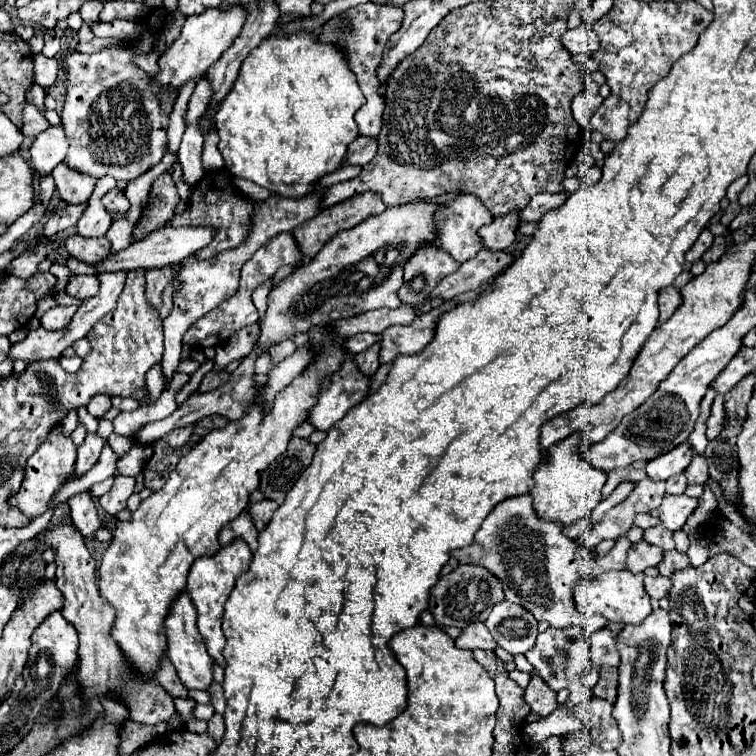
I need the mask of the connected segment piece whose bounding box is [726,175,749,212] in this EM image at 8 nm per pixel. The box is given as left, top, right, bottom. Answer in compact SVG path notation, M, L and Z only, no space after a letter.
M744 175L736 181L734 181L730 187L728 187L726 192L726 197L730 200L730 206L728 207L728 211L737 212L740 211L739 205L738 205L738 196L740 192L746 187L748 184L749 177L748 175Z

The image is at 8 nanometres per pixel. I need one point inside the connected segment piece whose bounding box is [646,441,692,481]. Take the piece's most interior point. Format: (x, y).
(675, 461)

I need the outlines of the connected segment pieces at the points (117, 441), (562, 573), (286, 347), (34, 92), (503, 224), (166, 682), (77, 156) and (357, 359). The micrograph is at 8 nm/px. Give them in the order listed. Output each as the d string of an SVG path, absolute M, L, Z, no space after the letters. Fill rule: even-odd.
M112 433L112 435L108 437L108 443L110 443L110 447L114 449L114 453L116 453L118 459L120 459L120 457L124 457L124 454L128 453L134 441L132 441L130 437L120 437L120 435Z
M522 495L498 503L480 525L474 535L474 543L456 549L450 555L454 555L460 563L474 563L490 569L502 581L506 599L526 607L536 621L548 621L550 627L558 629L578 625L586 631L586 635L592 635L594 631L606 627L608 621L602 619L602 615L582 615L578 607L574 607L572 587L578 579L596 577L608 569L624 569L626 551L630 545L632 543L622 537L616 539L616 545L606 555L596 555L594 551L582 549L572 539L562 535L560 525L540 521L534 513L530 495Z
M290 339L282 341L278 344L271 345L268 352L271 355L273 367L286 357L292 355L296 351L296 349L297 346Z
M34 83L26 93L26 100L28 99L40 111L40 113L43 113L45 96L45 89Z
M520 209L512 211L510 215L500 215L490 225L482 227L478 233L484 239L484 247L488 247L492 251L510 247L510 243L516 239L516 231L518 231L518 223L520 223L518 215L520 215Z
M164 657L162 661L160 661L160 669L156 671L156 681L164 687L164 691L168 693L168 695L172 695L174 699L176 697L182 697L182 699L188 699L190 695L188 695L188 691L186 691L186 687L180 683L180 679L178 679L178 675L176 675L176 669L174 669L174 665L168 661L168 657Z
M152 11L146 17L146 31L140 39L132 43L124 43L124 47L104 49L92 55L68 55L64 65L68 69L68 89L66 89L66 105L62 109L62 125L68 137L68 153L64 163L80 173L88 173L92 177L112 175L118 181L130 181L150 167L154 167L162 155L166 153L166 127L168 127L168 113L172 111L174 93L166 93L150 83L148 75L132 63L134 53L148 53L156 41L156 33L162 31L162 11Z
M376 343L376 345L372 345L370 349L366 349L364 353L354 355L354 363L356 363L358 371L362 371L362 375L374 377L376 369L378 369L378 365L380 365L380 363L378 363L378 349L380 349L380 345Z

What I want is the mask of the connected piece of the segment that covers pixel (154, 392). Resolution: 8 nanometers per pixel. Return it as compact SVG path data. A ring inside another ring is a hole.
M154 365L154 369L150 369L146 373L146 399L140 405L156 403L156 399L160 397L162 391L164 391L164 377L160 371L160 365Z

